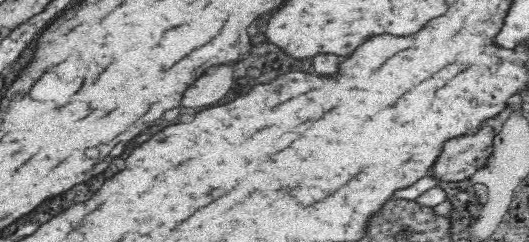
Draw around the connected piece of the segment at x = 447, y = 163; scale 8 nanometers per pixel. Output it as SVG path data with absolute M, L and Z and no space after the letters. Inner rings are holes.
M485 126L479 133L445 141L441 157L437 157L428 176L447 183L467 180L491 157L494 135L493 130Z

